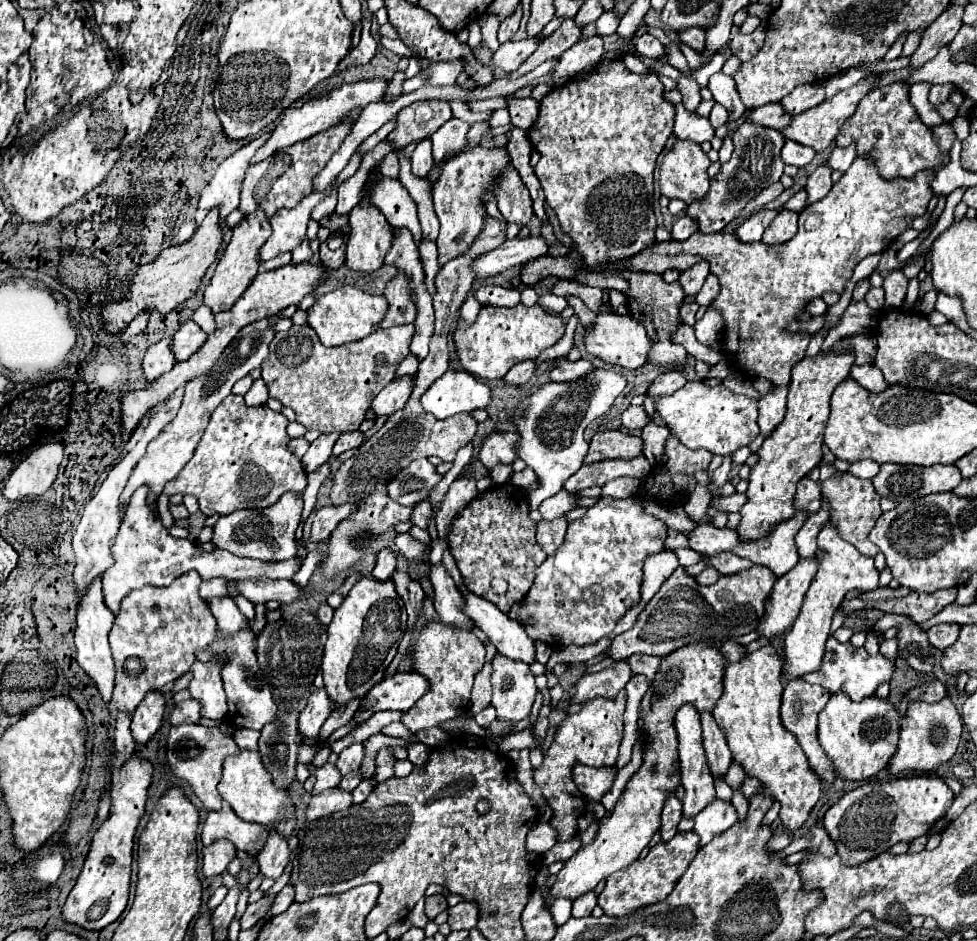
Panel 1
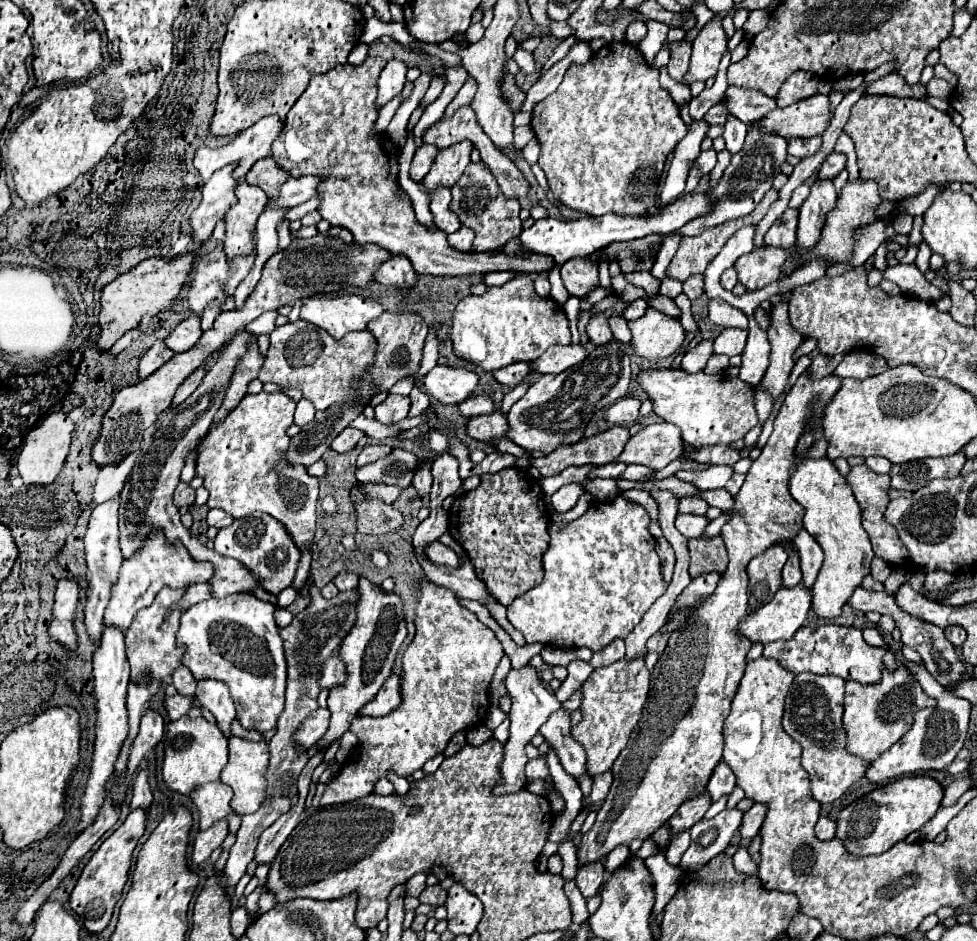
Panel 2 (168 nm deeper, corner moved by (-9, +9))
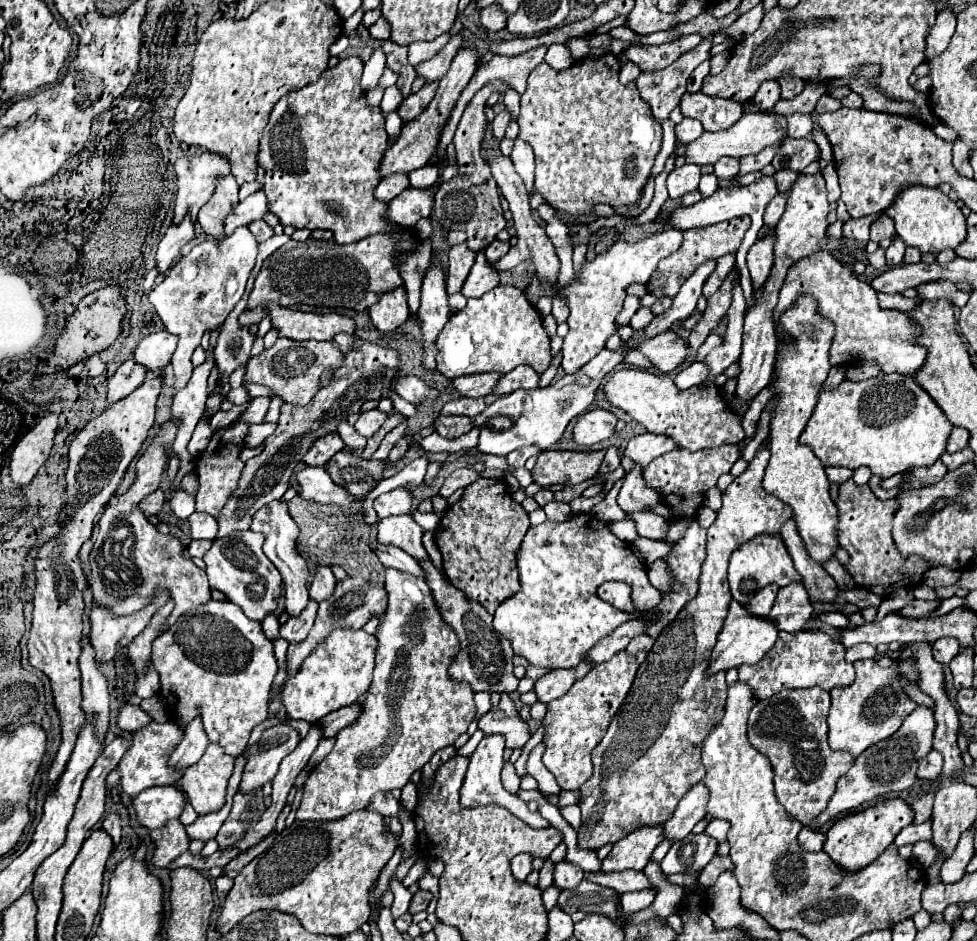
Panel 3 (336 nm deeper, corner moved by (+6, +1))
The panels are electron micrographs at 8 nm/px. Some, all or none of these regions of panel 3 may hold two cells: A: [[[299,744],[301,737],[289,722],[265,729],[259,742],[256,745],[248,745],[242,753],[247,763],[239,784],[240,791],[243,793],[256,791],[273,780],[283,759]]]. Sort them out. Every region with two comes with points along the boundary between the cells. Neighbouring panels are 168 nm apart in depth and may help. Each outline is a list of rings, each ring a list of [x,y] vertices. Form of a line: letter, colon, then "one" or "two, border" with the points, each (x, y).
A: one

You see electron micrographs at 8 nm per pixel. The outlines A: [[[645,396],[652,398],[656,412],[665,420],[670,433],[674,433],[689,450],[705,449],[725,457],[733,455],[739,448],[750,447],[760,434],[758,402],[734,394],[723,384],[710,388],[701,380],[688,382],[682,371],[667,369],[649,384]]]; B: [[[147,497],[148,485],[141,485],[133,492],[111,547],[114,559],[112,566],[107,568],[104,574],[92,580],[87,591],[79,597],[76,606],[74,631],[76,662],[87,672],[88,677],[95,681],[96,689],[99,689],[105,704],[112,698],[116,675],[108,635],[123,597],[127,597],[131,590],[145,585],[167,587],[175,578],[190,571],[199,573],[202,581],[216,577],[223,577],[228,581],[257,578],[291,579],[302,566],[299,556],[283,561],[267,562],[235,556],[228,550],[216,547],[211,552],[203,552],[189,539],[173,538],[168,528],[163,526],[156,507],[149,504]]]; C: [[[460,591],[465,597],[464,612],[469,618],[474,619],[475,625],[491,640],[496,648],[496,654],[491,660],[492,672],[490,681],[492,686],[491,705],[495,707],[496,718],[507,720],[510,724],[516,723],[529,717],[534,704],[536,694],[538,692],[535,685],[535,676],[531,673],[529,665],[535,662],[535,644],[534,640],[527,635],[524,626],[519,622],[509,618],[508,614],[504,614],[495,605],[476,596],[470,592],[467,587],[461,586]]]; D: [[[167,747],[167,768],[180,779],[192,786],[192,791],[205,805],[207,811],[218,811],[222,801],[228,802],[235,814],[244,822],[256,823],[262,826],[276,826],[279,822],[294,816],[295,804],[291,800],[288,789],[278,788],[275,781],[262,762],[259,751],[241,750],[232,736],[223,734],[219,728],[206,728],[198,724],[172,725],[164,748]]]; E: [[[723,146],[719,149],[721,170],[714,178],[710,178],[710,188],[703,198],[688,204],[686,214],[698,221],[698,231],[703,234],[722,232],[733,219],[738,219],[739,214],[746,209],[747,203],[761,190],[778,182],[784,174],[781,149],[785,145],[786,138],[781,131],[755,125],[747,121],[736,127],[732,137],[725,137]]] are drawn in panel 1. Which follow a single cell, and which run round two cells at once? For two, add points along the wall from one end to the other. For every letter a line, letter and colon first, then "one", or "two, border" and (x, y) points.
A: two, border (687, 382), (679, 389), (663, 395), (655, 402)
B: two, border (101, 576), (103, 602), (114, 615)
C: two, border (497, 653), (513, 659), (529, 664)
D: two, border (242, 751), (229, 755), (221, 764), (217, 791), (222, 800)
E: two, border (732, 137), (732, 154), (721, 165)

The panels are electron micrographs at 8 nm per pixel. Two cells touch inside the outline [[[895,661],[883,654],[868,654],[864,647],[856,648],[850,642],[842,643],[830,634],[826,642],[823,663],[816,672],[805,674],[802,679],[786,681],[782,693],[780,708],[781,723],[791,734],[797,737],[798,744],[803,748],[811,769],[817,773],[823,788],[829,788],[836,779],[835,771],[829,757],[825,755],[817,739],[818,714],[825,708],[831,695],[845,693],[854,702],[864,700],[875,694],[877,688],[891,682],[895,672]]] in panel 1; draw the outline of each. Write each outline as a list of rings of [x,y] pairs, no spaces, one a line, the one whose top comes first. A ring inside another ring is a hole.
[[[830,634],[826,642],[823,663],[816,672],[805,674],[802,680],[806,680],[809,684],[822,686],[828,690],[829,695],[845,693],[850,696],[854,702],[864,700],[875,694],[877,688],[887,682],[891,682],[893,673],[895,672],[895,661],[883,654],[878,653],[875,656],[868,654],[864,647],[856,648],[850,642],[842,643]]]
[[[795,679],[786,681],[786,686],[782,693],[782,704],[780,708],[781,723],[791,734],[797,737],[798,744],[803,748],[811,769],[817,773],[823,788],[829,788],[836,779],[835,771],[829,757],[825,755],[817,739],[818,714],[825,708],[827,701],[831,698],[828,690],[822,686],[809,684],[806,680]]]

